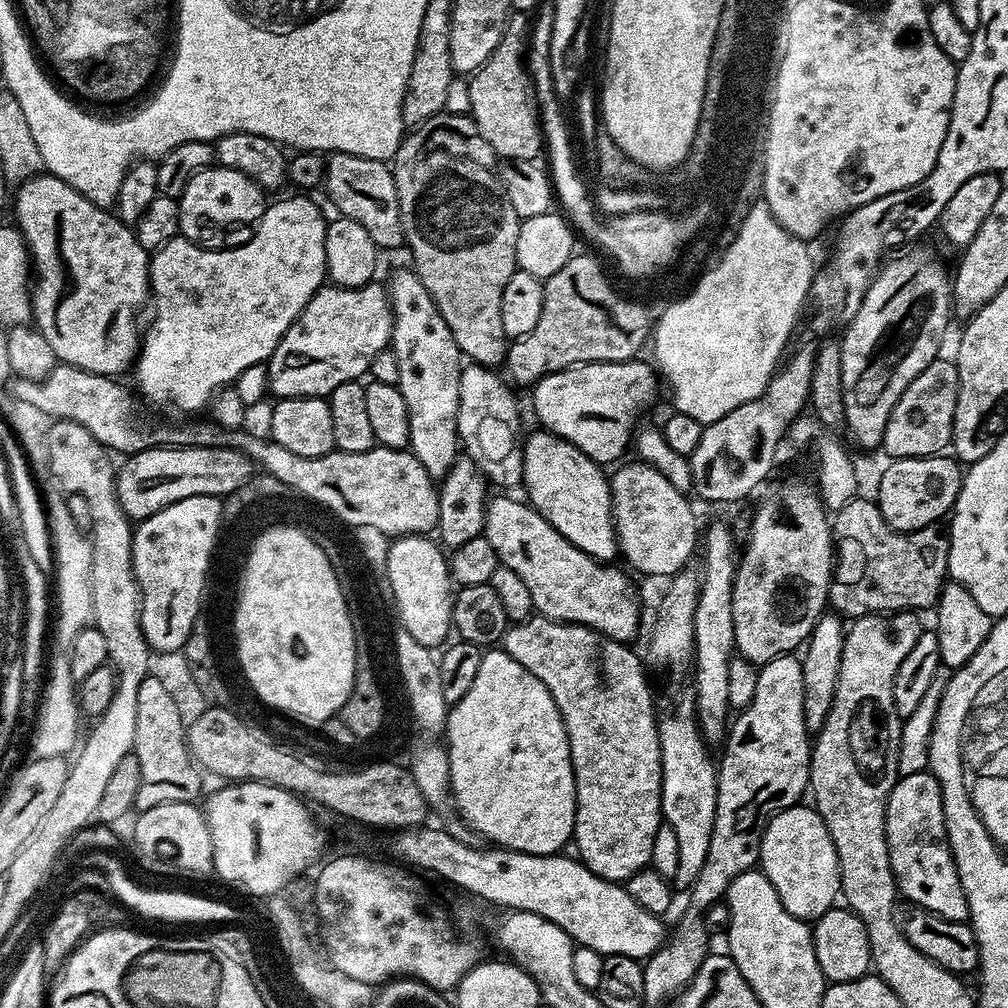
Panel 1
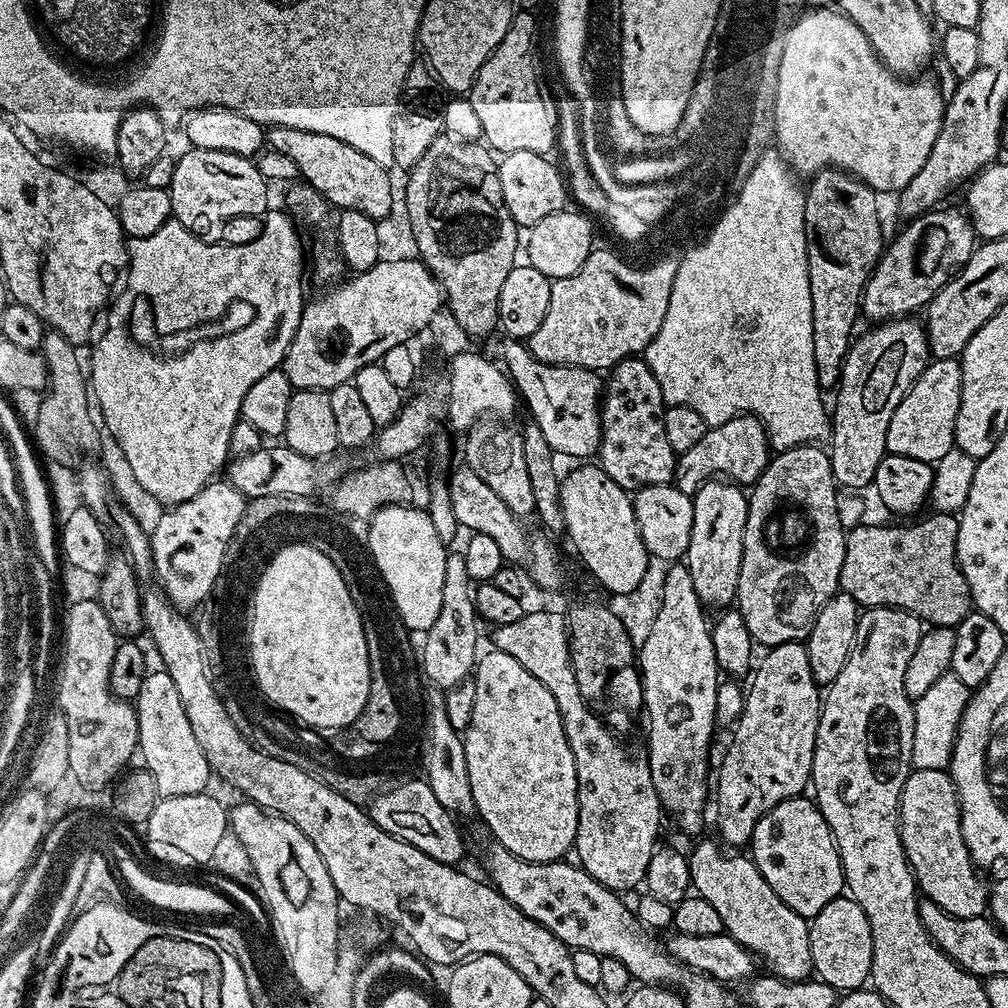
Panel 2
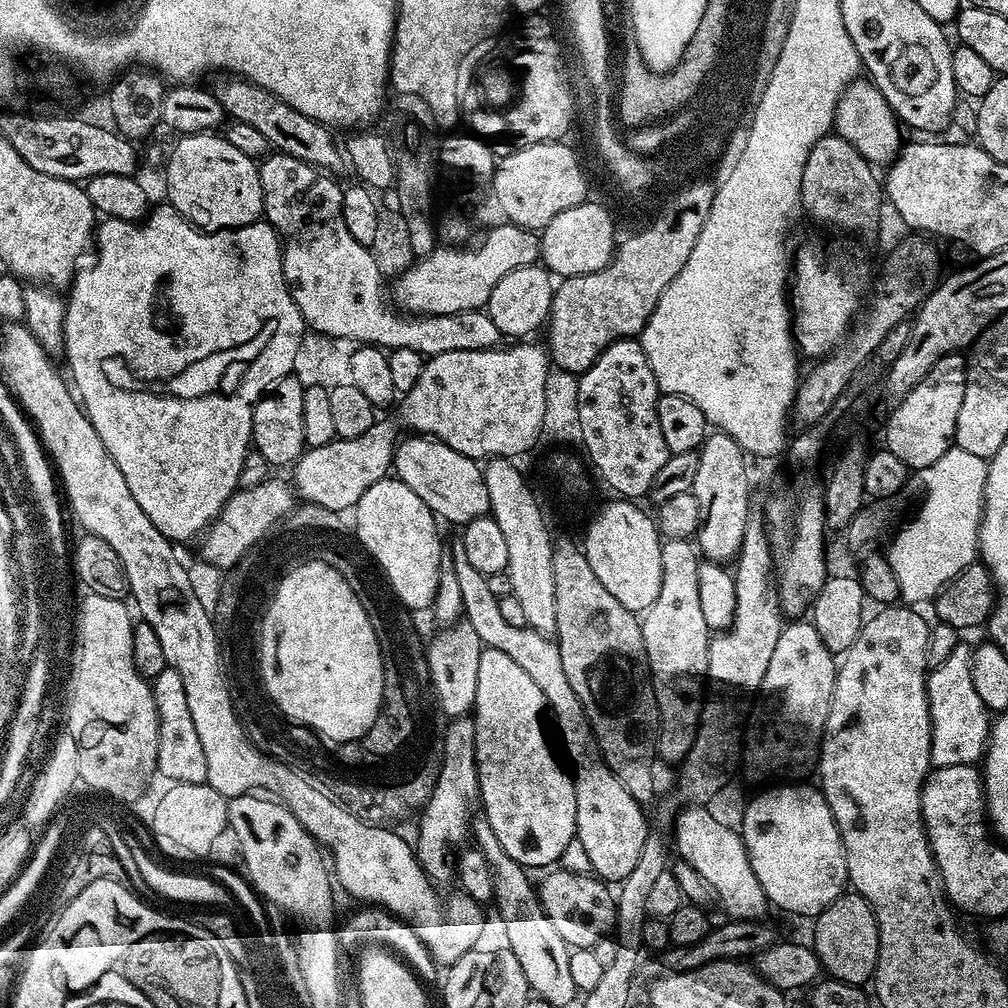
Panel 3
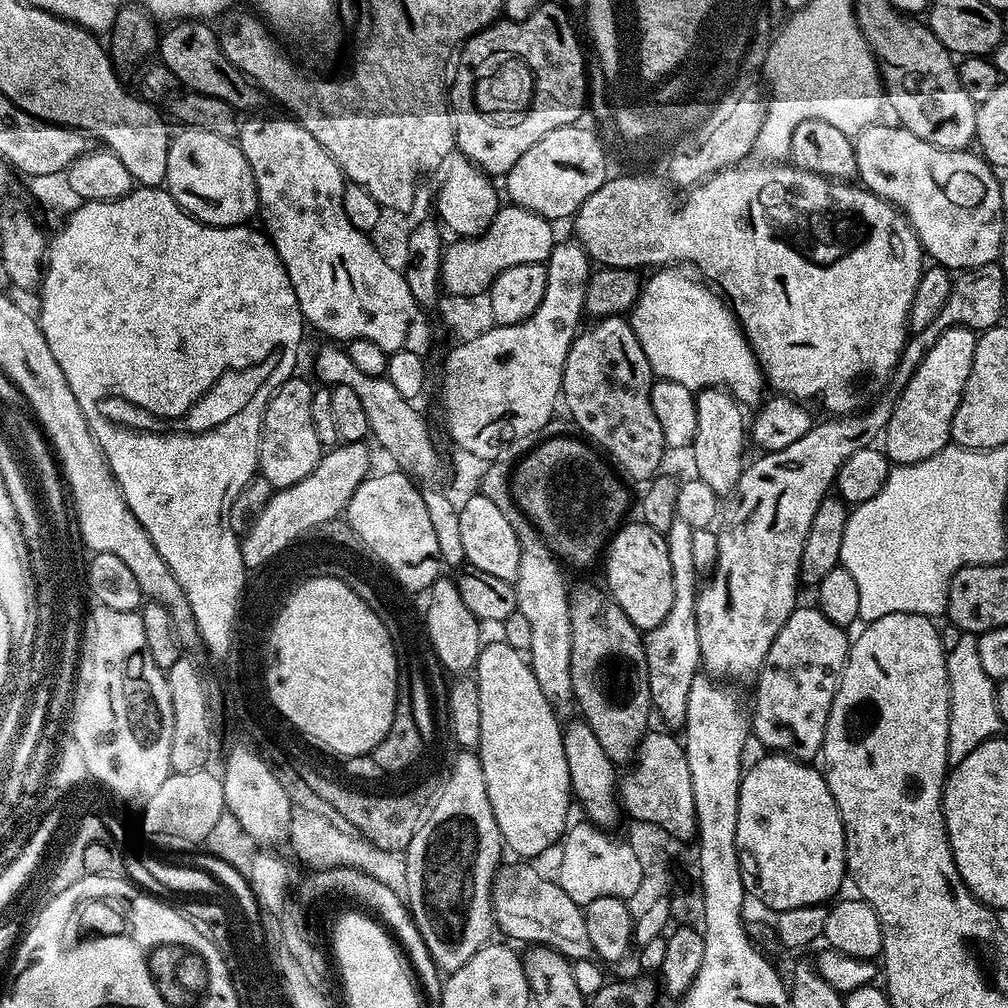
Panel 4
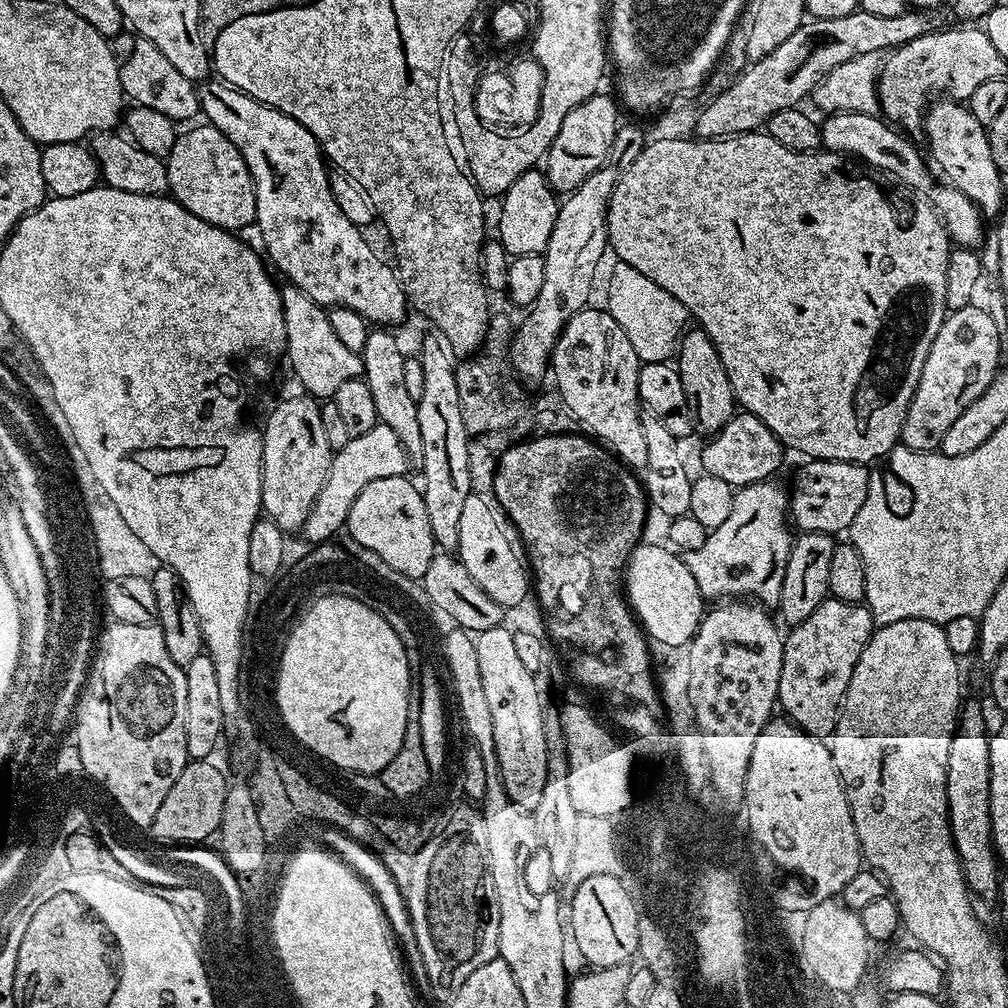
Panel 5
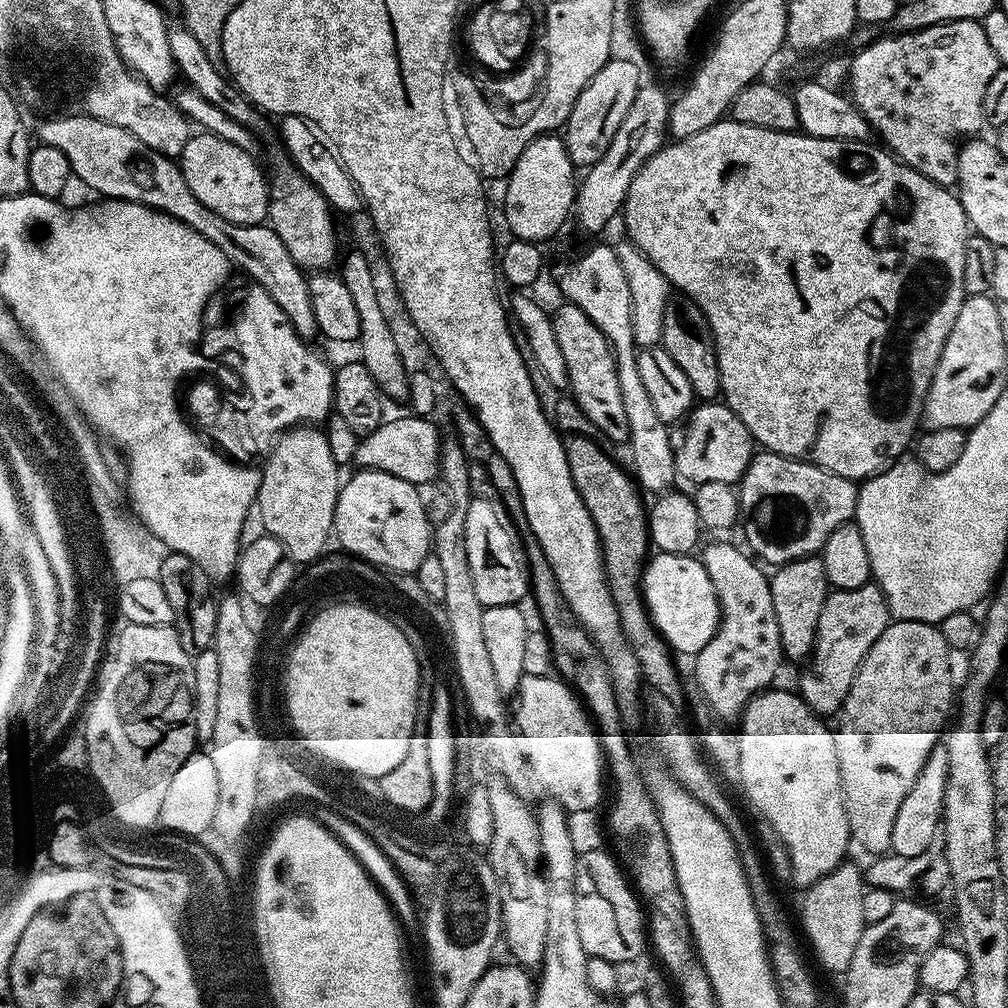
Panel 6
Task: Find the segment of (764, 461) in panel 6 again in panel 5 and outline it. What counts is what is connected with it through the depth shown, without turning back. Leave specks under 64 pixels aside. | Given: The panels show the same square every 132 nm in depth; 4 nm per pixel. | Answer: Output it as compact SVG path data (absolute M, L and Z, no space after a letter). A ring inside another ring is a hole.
M809 459L796 472L788 498L790 520L800 532L847 533L862 502L866 502L870 472L865 465L841 460Z

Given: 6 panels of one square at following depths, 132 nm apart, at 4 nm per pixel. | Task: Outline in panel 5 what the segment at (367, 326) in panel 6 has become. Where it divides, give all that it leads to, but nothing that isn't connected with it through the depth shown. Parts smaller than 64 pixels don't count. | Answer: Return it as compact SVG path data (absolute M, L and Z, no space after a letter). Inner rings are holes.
M384 328L369 331L366 346L363 347L361 352L364 372L362 378L367 382L367 386L370 387L370 394L373 395L377 419L397 435L404 452L407 454L409 465L418 470L424 464L424 459L422 458L422 434L419 429L416 400L410 397L406 385L403 384L405 359L391 331Z

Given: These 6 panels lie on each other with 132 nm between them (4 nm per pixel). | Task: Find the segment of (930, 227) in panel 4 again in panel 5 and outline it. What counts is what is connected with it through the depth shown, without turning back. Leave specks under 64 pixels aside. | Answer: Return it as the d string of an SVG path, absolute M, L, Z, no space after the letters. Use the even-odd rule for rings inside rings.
M833 112L825 115L823 119L820 124L820 143L825 149L851 154L873 169L884 174L891 174L901 184L907 184L908 187L917 190L927 190L926 195L936 207L936 212L944 223L944 228L948 231L953 245L976 246L981 243L986 233L986 225L983 224L985 221L982 219L979 206L966 194L951 186L929 190L932 180L928 177L928 168L924 165L919 150L903 136L905 135L903 131L897 130L879 115Z

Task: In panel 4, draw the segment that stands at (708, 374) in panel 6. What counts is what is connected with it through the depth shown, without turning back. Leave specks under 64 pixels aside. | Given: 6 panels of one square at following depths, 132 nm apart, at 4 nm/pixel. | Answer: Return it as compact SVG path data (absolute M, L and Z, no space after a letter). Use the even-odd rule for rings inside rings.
M702 388L695 393L695 397L698 412L698 434L694 438L690 449L692 460L696 463L695 475L702 482L706 482L706 486L710 486L718 494L731 493L746 472L746 459L744 460L744 440L746 444L745 409L735 396L725 392L723 388Z

